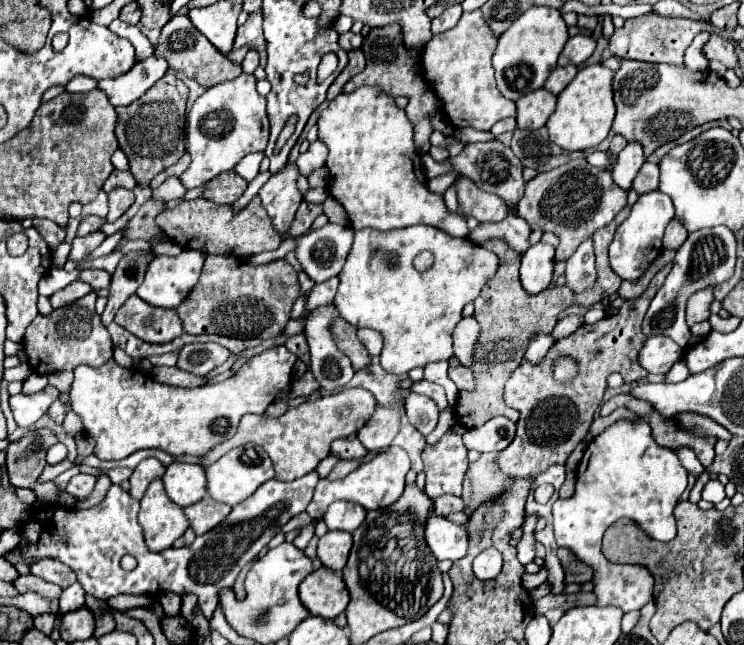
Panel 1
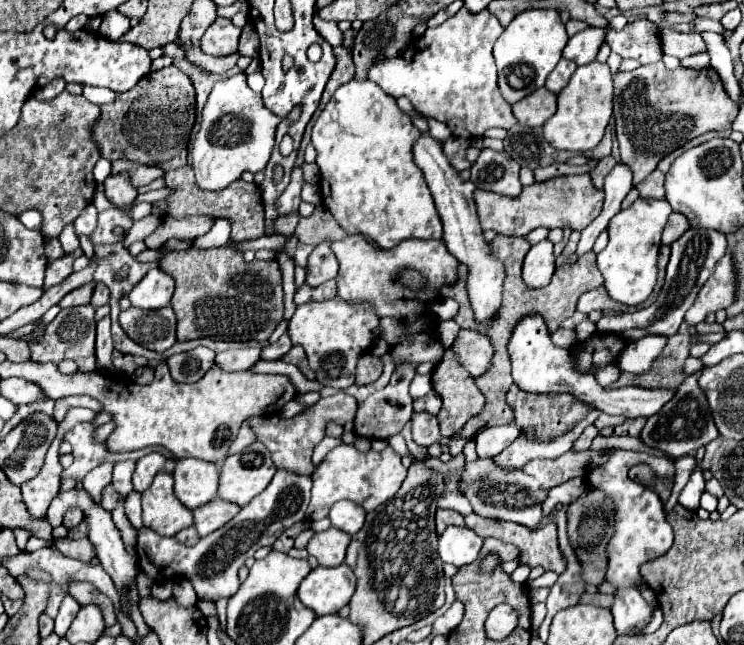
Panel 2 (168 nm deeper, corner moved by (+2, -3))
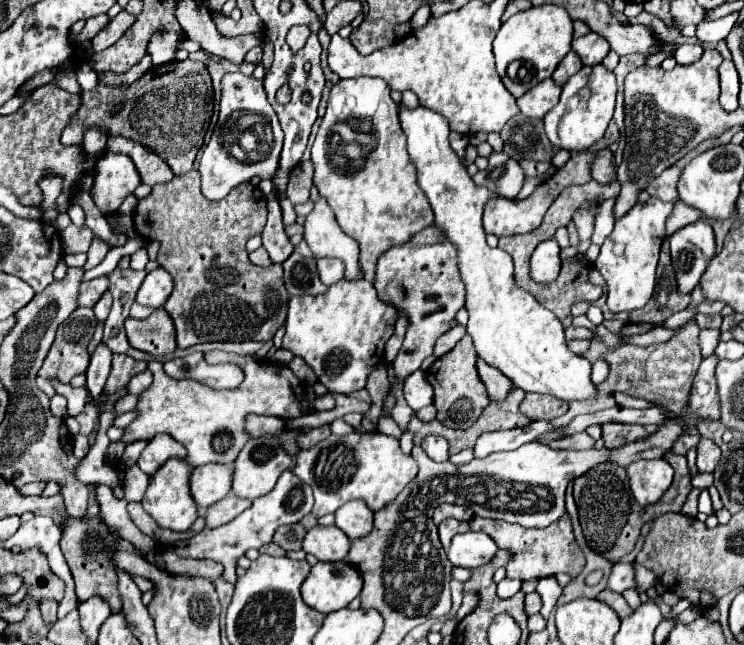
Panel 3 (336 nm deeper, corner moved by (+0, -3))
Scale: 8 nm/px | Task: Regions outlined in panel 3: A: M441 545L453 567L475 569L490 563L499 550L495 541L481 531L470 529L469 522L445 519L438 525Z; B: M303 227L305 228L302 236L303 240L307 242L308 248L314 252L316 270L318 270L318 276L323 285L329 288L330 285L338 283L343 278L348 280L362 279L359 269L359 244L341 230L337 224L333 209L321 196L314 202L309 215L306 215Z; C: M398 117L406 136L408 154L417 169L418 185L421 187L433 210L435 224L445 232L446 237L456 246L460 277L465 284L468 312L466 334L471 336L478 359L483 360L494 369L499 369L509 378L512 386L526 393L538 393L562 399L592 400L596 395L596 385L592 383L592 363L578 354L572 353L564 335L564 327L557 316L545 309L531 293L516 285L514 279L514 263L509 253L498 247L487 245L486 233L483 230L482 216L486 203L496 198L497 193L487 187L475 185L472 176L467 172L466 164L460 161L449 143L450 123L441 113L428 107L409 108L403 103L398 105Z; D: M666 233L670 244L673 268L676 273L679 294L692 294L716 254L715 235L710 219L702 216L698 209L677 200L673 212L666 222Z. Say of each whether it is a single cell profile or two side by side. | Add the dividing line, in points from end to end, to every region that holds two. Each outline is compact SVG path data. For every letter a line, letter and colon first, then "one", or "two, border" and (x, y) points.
A: two, border (472, 530), (455, 534), (447, 550)
B: two, border (316, 258), (339, 258), (344, 264), (344, 278)
C: one
D: two, border (702, 217), (685, 224), (668, 236)

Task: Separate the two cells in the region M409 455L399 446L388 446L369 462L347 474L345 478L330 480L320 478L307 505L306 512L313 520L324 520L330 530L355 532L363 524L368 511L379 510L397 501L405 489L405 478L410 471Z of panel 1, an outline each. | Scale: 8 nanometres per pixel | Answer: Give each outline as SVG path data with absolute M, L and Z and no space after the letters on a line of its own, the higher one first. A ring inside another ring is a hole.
M388 446L369 462L363 462L359 468L347 474L345 478L330 480L320 478L313 493L313 499L307 505L306 512L313 520L322 520L325 512L333 502L345 500L354 502L366 510L379 510L397 501L405 489L405 478L410 471L409 455L399 446Z
M339 500L330 504L323 519L330 530L340 530L349 533L355 532L363 524L368 510L354 502Z

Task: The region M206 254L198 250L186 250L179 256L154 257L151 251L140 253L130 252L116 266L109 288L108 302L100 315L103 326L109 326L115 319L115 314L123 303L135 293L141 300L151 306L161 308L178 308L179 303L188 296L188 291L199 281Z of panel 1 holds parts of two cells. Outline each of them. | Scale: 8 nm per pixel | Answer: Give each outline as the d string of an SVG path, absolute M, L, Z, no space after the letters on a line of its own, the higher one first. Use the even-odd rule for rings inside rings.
M186 250L179 256L159 256L154 257L147 267L145 277L135 294L150 304L161 308L178 308L179 303L188 296L188 291L195 287L199 281L200 269L202 269L206 254L198 250Z
M151 251L130 252L121 259L108 286L110 294L106 308L100 315L100 322L103 326L107 327L114 321L119 308L137 291L153 259L154 254Z

